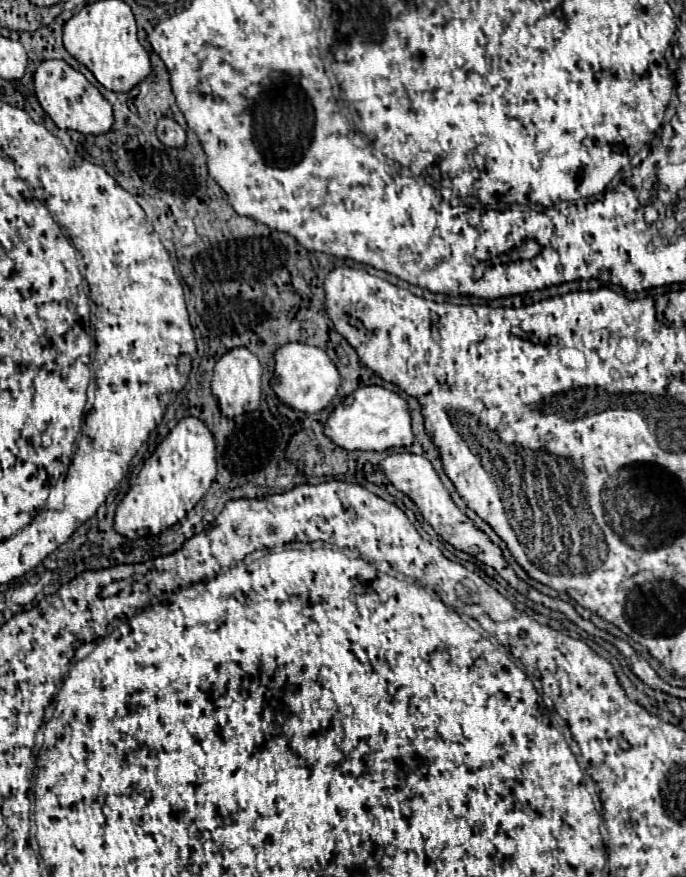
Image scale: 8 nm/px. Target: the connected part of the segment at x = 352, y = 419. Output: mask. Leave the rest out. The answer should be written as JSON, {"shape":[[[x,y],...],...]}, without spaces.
{"shape":[[[365,386],[355,390],[341,402],[327,420],[327,436],[345,450],[377,450],[411,446],[415,436],[411,428],[411,412],[405,398],[383,386]]]}

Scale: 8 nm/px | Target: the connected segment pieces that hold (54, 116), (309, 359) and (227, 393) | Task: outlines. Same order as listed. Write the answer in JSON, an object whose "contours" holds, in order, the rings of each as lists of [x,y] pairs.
{"contours":[[[[45,60],[39,64],[35,76],[35,94],[43,110],[63,130],[77,130],[81,134],[105,134],[113,126],[113,108],[101,92],[65,60]]],[[[293,342],[293,344],[281,346],[275,352],[275,378],[271,386],[279,396],[279,400],[287,402],[287,406],[291,406],[293,410],[299,410],[305,414],[321,412],[335,398],[339,390],[339,382],[341,382],[341,376],[337,366],[329,360],[327,352],[323,352],[317,346]]],[[[239,346],[229,350],[225,356],[221,356],[219,362],[215,364],[213,382],[211,382],[211,390],[219,402],[221,412],[229,418],[235,418],[245,412],[257,410],[261,400],[261,376],[263,376],[263,366],[257,360],[257,356],[251,354],[247,348]]]]}

